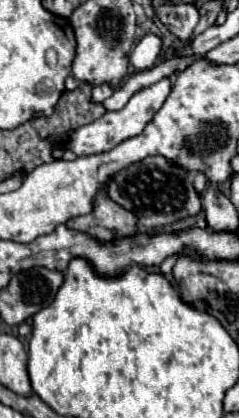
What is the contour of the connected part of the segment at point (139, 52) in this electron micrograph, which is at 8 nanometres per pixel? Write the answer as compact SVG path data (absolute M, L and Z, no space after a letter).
M146 35L138 45L134 45L134 49L130 51L128 59L130 59L130 63L138 71L146 71L146 69L150 69L158 61L160 53L162 53L162 41L160 41L160 37Z

